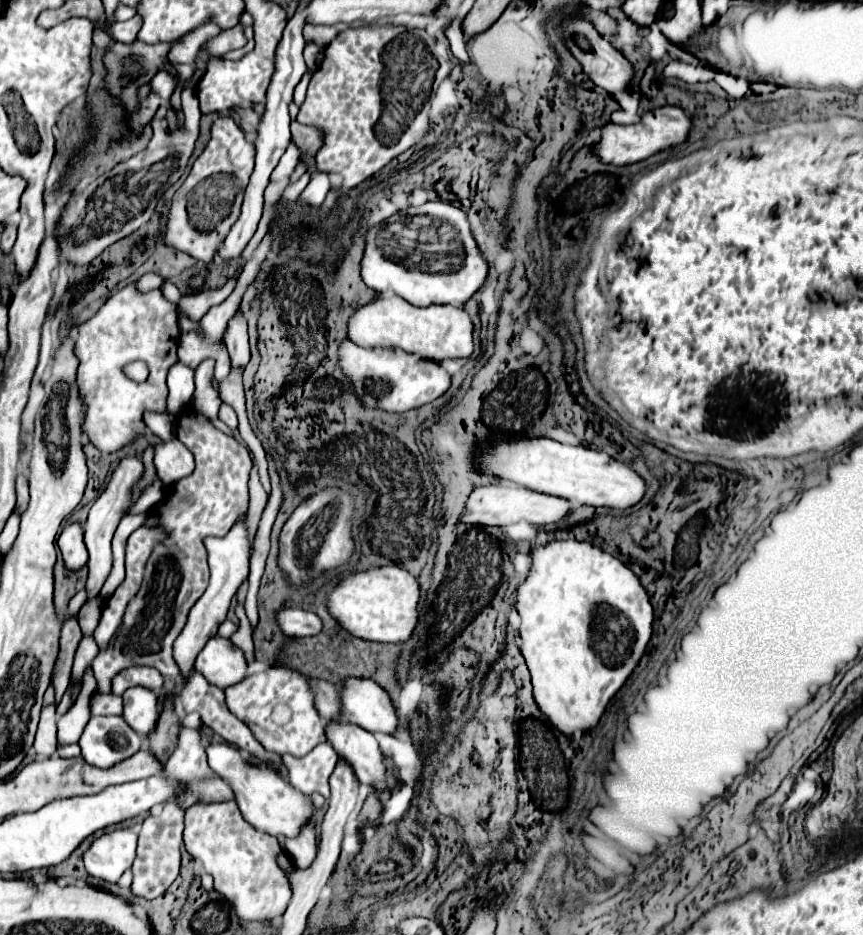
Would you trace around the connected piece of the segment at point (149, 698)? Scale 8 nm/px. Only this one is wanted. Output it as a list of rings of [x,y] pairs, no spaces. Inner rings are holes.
[[[131,687],[123,693],[123,719],[139,735],[149,735],[159,719],[157,695],[151,689]]]

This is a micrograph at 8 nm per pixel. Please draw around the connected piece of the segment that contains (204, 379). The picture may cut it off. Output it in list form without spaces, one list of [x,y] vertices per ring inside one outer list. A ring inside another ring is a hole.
[[[213,359],[203,361],[197,369],[195,369],[195,395],[193,395],[193,405],[207,413],[211,419],[219,419],[219,407],[221,407],[221,397],[219,393],[211,387],[211,375],[213,375]]]

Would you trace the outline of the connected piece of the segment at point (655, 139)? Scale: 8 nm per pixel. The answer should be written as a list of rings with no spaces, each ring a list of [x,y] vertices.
[[[667,105],[659,109],[651,109],[643,115],[641,123],[637,125],[615,125],[607,123],[603,127],[603,135],[595,145],[595,153],[603,163],[613,163],[613,165],[631,165],[637,161],[643,161],[659,151],[665,151],[669,147],[681,145],[687,141],[689,133],[693,129],[693,119],[689,113],[677,105]]]

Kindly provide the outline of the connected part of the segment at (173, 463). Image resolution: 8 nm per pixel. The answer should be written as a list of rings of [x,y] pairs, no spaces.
[[[179,439],[161,443],[155,449],[155,469],[157,469],[159,479],[165,485],[171,485],[193,473],[195,469],[193,453]]]

